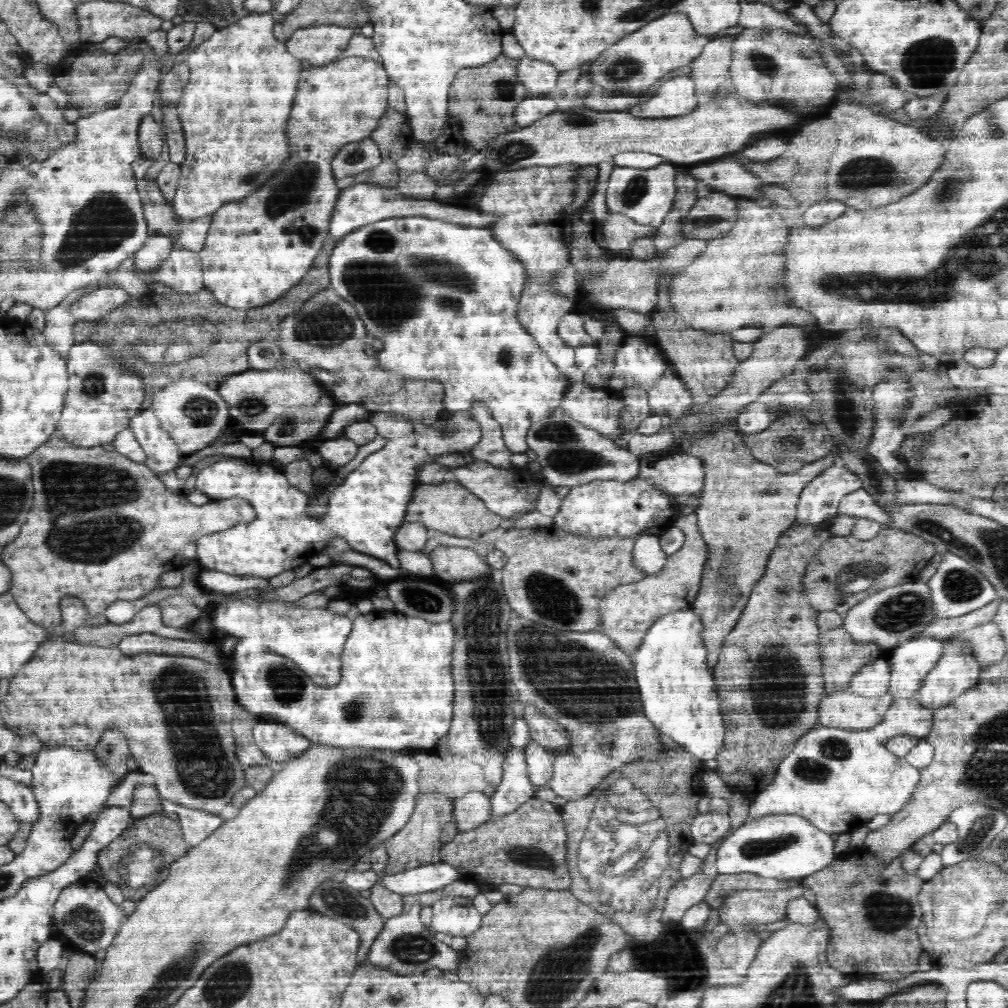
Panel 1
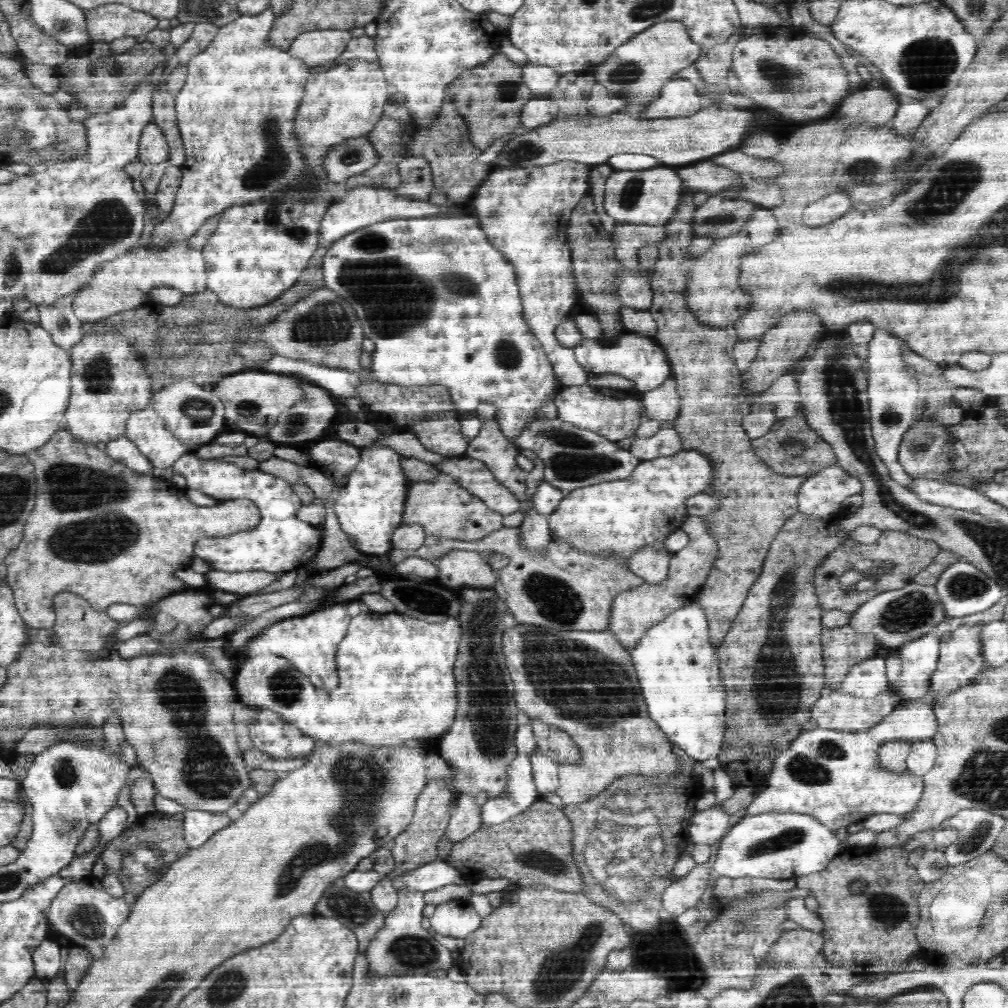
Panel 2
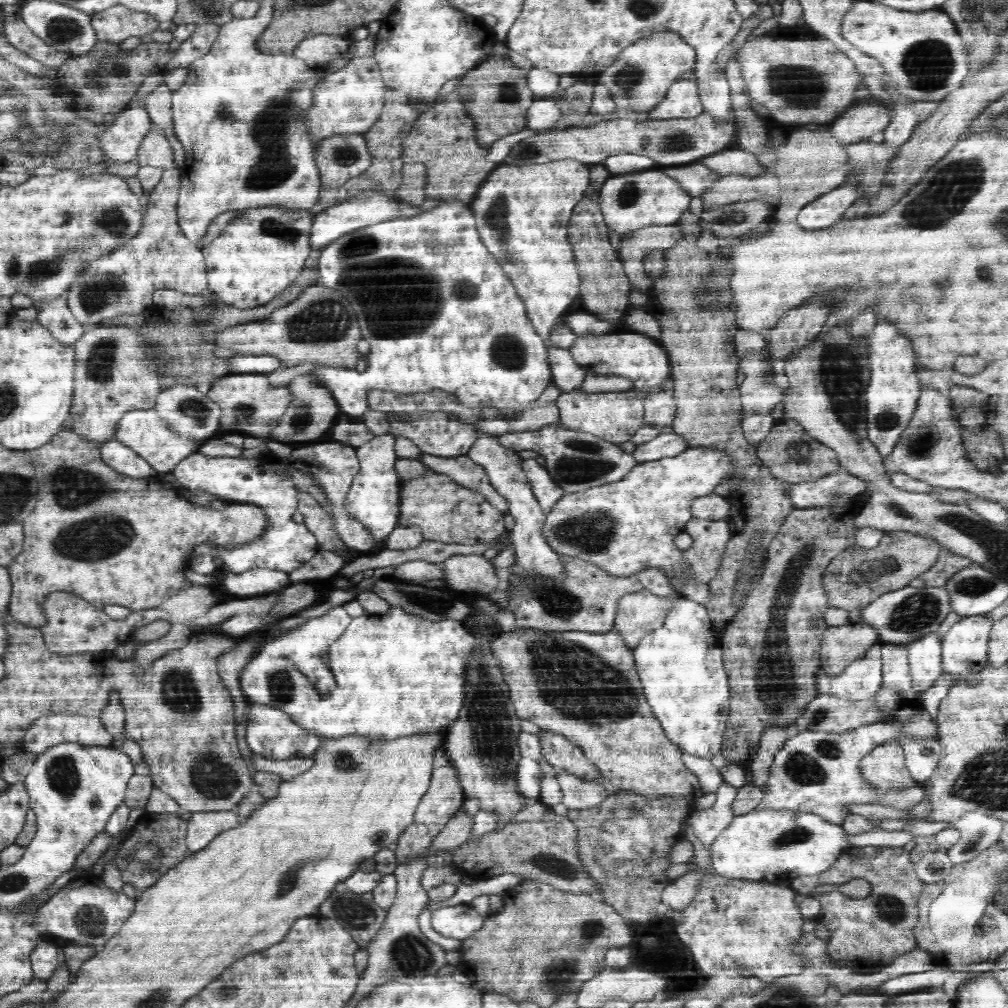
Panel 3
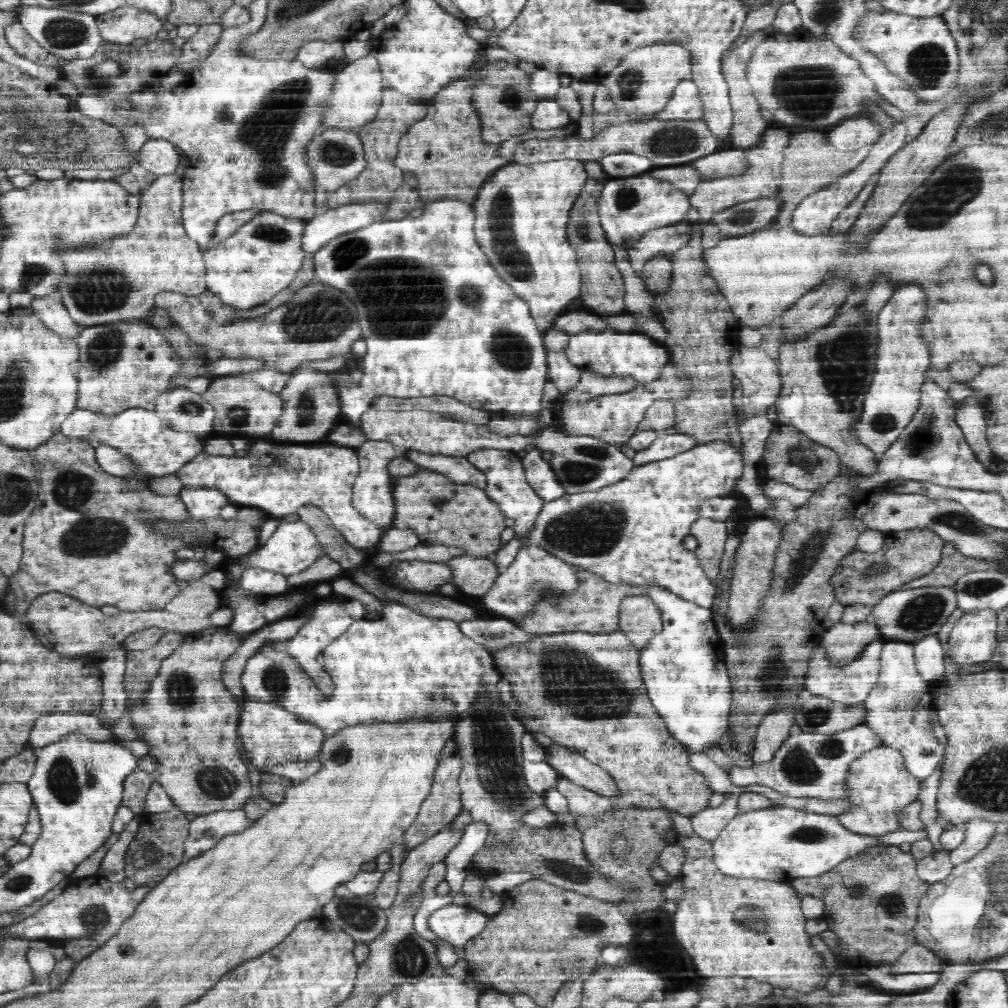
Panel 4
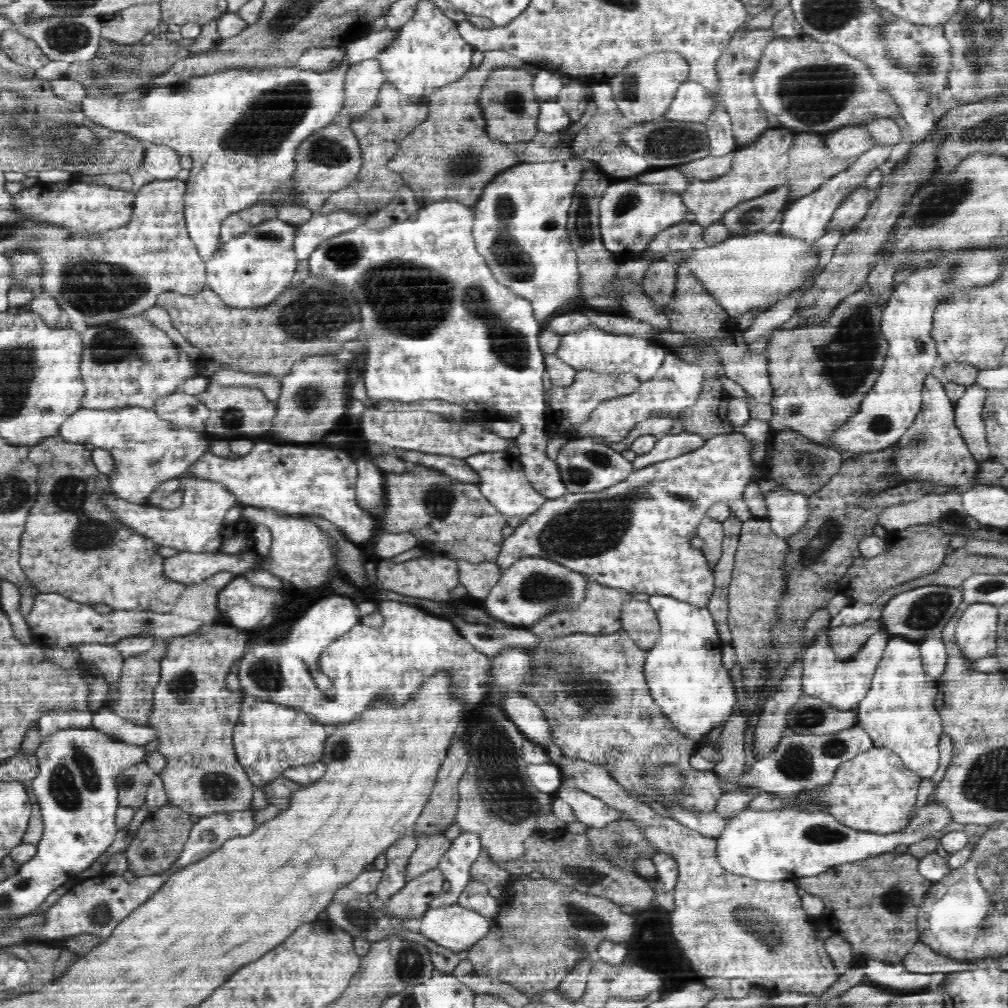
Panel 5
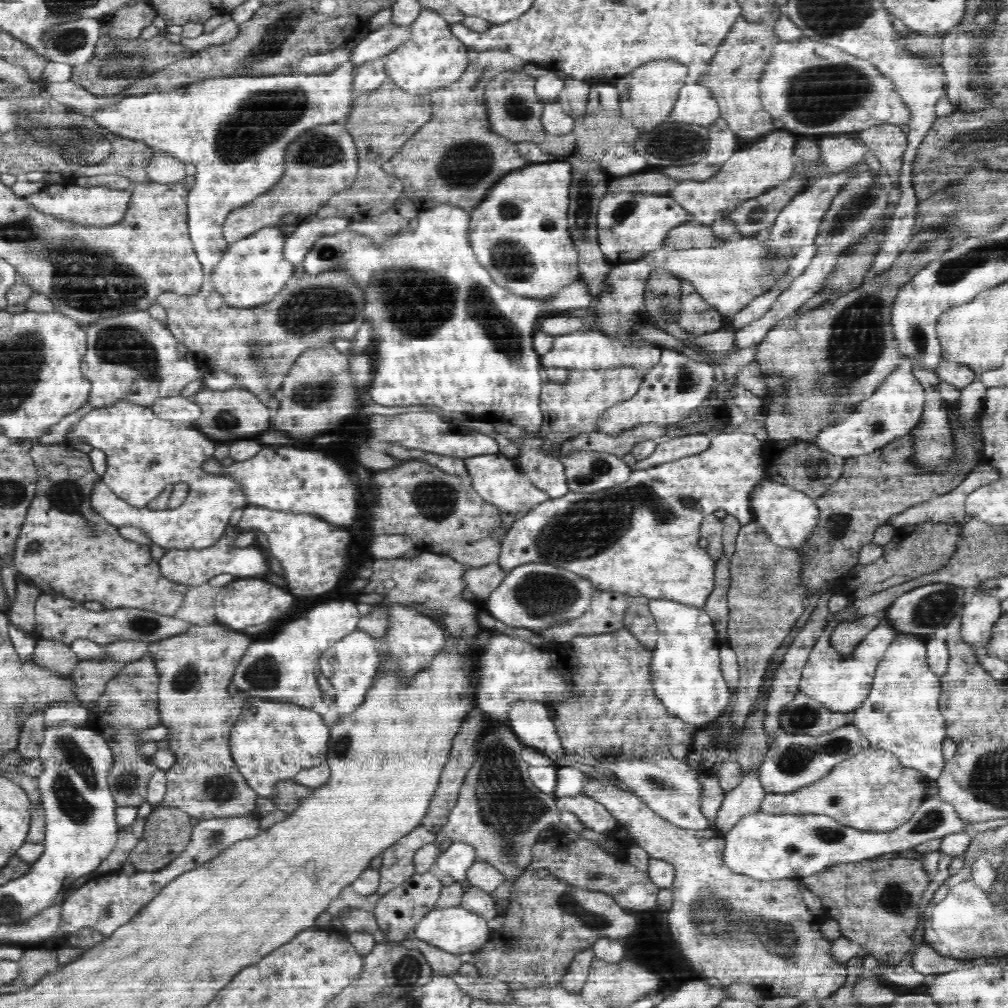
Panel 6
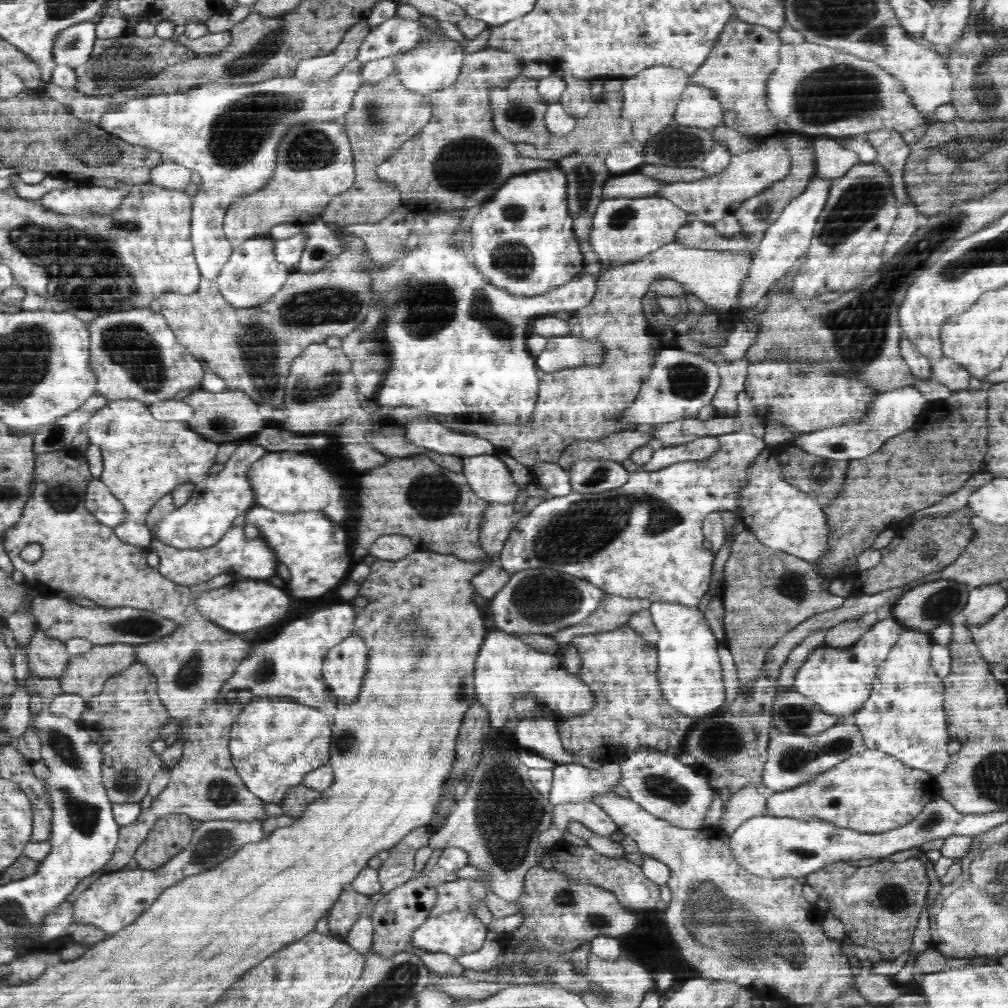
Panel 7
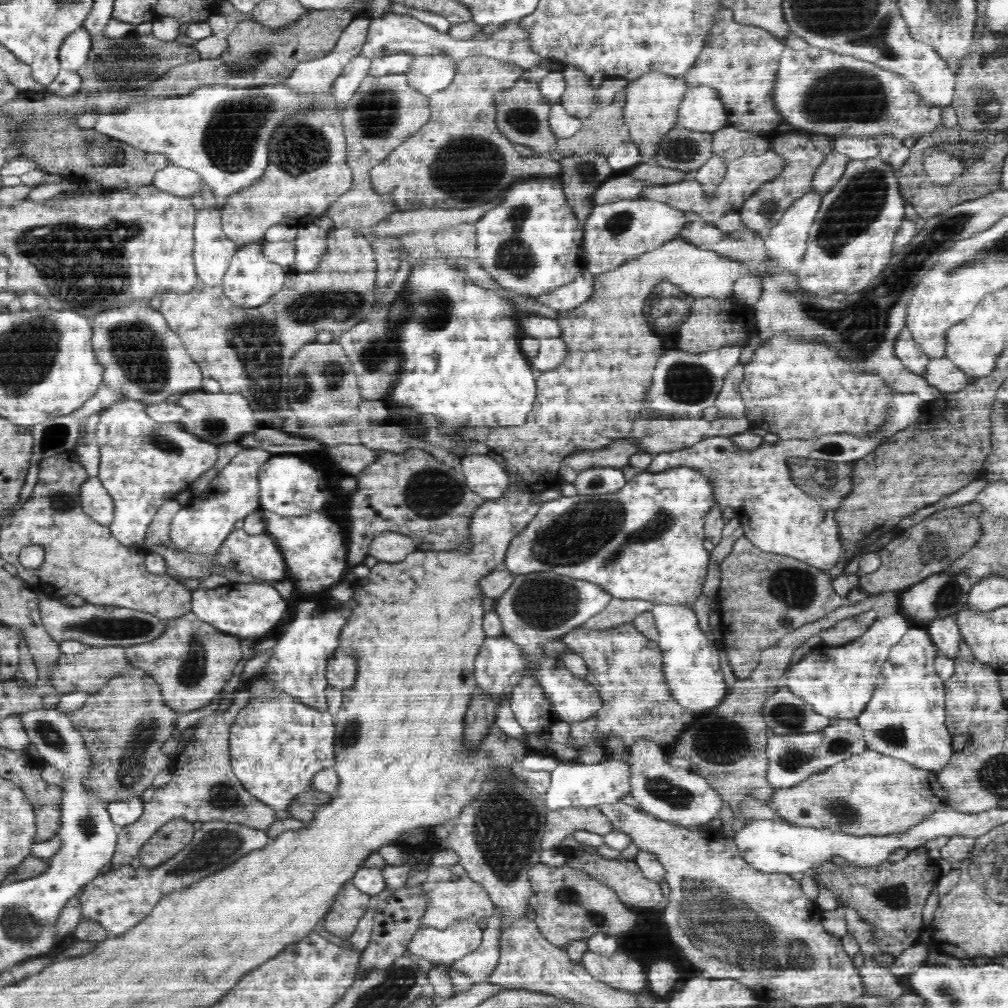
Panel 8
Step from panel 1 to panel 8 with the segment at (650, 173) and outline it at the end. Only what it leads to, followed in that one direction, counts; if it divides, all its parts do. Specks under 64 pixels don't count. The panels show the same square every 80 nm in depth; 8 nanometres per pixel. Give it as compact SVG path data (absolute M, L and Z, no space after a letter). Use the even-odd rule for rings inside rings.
M624 199L596 205L583 226L583 251L585 268L593 275L618 268L637 256L650 252L678 236L684 228L684 211L663 201Z

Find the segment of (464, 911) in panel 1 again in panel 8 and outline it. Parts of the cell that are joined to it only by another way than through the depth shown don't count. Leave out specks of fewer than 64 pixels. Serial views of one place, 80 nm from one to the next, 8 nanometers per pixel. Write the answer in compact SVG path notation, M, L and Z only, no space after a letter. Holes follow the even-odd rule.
M454 920L448 928L420 927L412 937L407 952L423 964L448 964L460 960L479 947L483 937L475 921Z

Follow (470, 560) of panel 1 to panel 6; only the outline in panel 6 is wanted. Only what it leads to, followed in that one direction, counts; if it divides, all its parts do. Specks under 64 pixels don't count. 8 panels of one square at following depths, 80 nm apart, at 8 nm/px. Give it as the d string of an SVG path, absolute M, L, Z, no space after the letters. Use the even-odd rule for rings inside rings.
M499 562L479 568L467 568L462 580L468 584L468 590L474 592L479 600L486 600L506 578L507 571L499 566Z

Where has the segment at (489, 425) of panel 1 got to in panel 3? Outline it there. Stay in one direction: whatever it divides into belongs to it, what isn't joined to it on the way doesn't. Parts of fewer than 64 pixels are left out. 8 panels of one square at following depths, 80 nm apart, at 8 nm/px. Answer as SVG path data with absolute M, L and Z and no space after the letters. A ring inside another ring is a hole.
M489 432L479 433L476 436L476 440L474 440L474 444L470 446L467 455L478 464L483 465L491 483L495 485L496 491L504 494L508 499L508 503L512 505L512 510L508 514L514 517L516 522L511 533L516 557L520 558L520 562L524 562L524 566L535 570L535 572L557 572L561 568L561 564L558 564L557 554L549 545L548 539L544 534L547 514L540 509L536 498L533 496L532 486L526 479L526 474L522 471L520 465L522 457L517 450L510 446L504 446L499 439L500 435L502 434L497 432L494 432L494 434Z

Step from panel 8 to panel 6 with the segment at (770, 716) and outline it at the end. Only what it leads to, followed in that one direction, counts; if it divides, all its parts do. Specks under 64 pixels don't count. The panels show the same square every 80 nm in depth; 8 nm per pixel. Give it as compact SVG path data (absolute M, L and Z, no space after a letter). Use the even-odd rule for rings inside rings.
M803 692L794 695L794 698L782 708L780 720L780 732L793 735L804 733L810 737L820 736L848 725L846 713L832 712Z

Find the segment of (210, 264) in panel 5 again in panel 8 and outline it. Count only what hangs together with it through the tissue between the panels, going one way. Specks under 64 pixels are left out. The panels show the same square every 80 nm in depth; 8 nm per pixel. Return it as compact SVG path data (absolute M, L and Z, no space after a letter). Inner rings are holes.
M264 240L253 241L258 244L248 244L244 248L239 248L232 256L232 264L228 266L228 272L224 276L224 294L234 302L234 304L244 308L256 308L261 304L266 304L272 296L276 295L285 286L285 279L288 271L279 264L276 264L262 254L262 242Z

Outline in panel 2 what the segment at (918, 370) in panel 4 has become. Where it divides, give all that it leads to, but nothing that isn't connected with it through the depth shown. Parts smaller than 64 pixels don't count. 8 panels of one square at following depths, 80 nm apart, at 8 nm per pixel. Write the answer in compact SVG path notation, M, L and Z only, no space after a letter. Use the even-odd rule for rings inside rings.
M878 329L869 342L867 356L871 364L867 375L869 409L873 428L874 451L888 469L892 480L908 487L913 478L899 463L898 453L904 435L924 418L924 406L918 401L918 383L903 366L903 358L895 335Z

